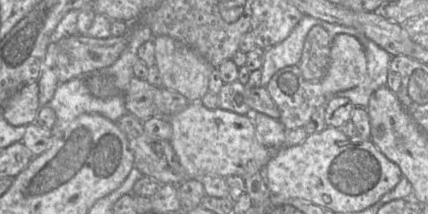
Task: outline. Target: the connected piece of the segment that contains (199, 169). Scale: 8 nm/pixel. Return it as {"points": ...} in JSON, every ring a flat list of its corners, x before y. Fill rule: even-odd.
{"points":[[191,102,184,110,169,120,172,127,170,143,188,179,200,179,206,175,241,176,263,170,272,152,258,139,253,122,246,115,240,115,221,108,207,109,201,102]]}

